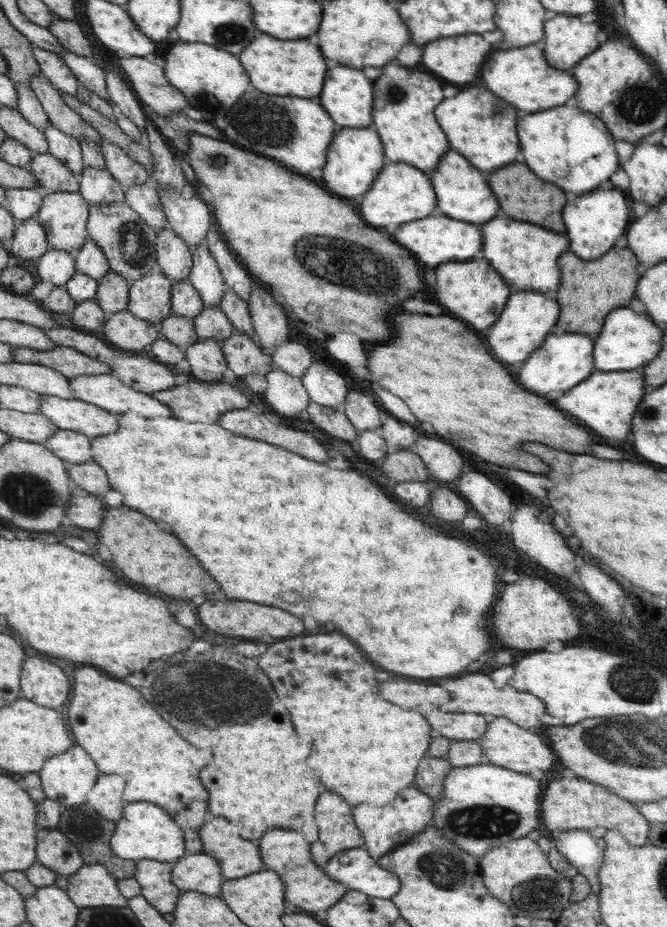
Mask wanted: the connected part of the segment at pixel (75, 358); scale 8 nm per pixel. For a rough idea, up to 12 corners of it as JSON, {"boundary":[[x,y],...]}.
{"boundary":[[18,347],[16,359],[53,367],[66,378],[111,373],[73,347]]}

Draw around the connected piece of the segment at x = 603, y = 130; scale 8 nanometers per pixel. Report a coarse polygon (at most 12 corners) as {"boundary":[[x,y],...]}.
{"boundary":[[574,102],[518,120],[526,166],[567,203],[618,168],[605,122]]}

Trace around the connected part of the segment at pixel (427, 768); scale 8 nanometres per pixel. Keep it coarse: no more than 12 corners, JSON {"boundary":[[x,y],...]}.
{"boundary":[[426,758],[418,766],[417,789],[430,798],[443,794],[453,766],[444,758]]}

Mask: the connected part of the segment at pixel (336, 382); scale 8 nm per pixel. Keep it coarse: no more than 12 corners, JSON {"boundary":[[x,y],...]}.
{"boundary":[[314,360],[301,376],[309,399],[341,408],[348,383]]}

